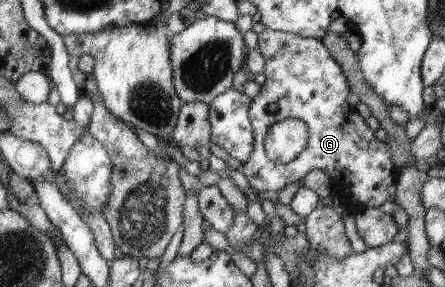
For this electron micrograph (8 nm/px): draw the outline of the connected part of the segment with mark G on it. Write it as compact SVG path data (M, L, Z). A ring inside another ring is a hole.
M266 28L258 34L258 49L265 59L263 73L266 80L261 85L260 93L251 99L248 108L255 142L248 161L240 168L252 191L260 196L274 197L286 185L302 181L313 169L322 169L332 182L334 196L341 198L348 212L355 214L368 208L378 209L386 201L395 201L397 169L388 140L379 141L365 122L356 118L354 108L346 102L351 91L348 80L321 40ZM286 118L294 118L306 123L309 138L305 152L298 154L287 164L277 164L267 158L264 138L272 125Z

